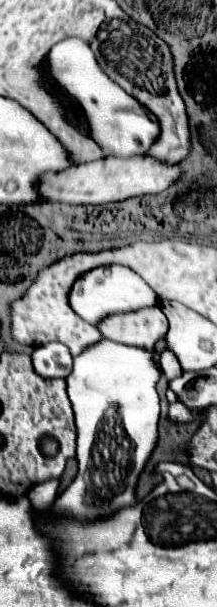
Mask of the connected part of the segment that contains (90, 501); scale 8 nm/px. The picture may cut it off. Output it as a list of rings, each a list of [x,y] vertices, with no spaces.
[[[102,339],[74,357],[74,367],[66,383],[78,427],[78,475],[50,507],[56,515],[92,521],[136,503],[134,487],[138,475],[158,439],[158,379],[160,369],[154,353],[148,349]]]

